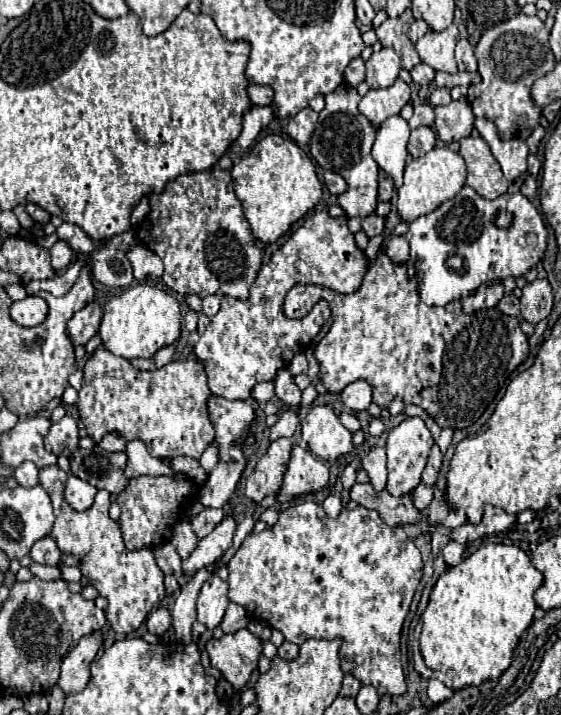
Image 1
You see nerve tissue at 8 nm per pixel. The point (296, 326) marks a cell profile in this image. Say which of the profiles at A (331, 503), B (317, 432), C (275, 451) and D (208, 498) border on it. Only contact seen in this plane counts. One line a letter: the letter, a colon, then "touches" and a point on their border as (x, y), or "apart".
A: apart
B: apart
C: apart
D: touches (230, 399)

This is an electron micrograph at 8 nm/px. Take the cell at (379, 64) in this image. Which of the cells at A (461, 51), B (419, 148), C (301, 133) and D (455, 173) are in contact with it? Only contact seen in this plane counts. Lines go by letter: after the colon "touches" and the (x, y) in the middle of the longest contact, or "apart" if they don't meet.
A: apart
B: apart
C: apart
D: apart

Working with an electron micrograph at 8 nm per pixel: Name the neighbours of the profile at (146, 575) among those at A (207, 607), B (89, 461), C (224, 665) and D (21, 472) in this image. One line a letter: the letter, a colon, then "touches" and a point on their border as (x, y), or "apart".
A: apart
B: touches (104, 489)
C: apart
D: touches (37, 476)

